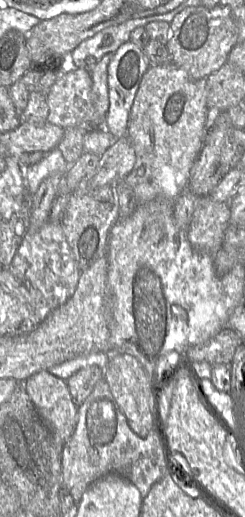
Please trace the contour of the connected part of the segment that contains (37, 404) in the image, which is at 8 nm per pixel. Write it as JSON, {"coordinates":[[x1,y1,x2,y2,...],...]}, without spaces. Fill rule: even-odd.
{"coordinates":[[44,370,26,379,23,382,23,387,42,421,63,444,67,442,76,428,78,407,72,401,66,381]]}

